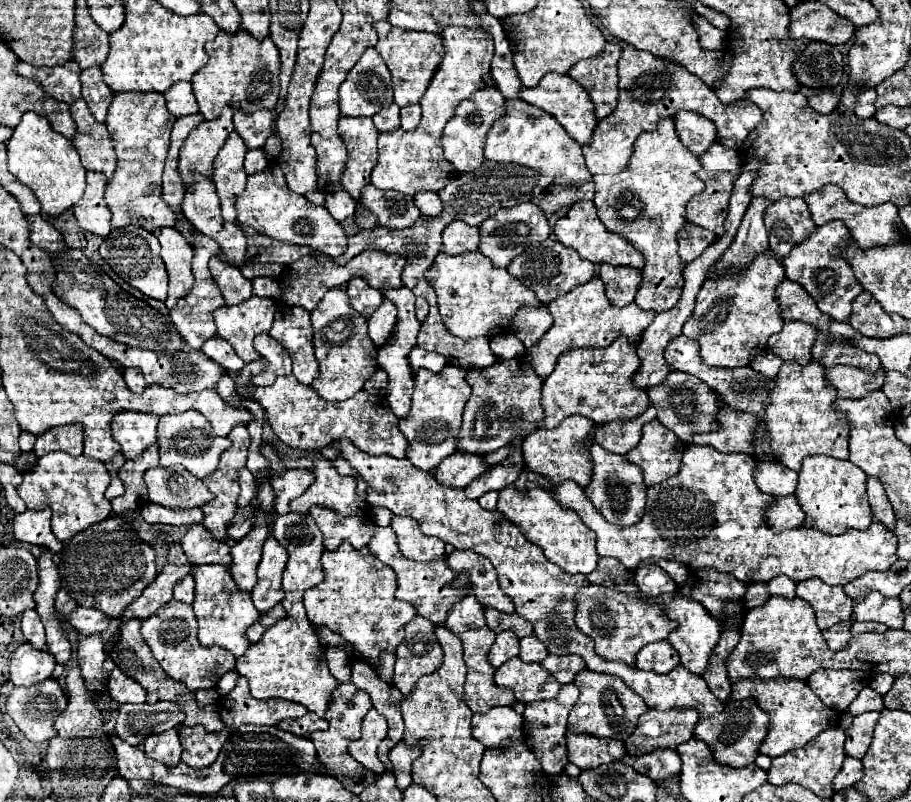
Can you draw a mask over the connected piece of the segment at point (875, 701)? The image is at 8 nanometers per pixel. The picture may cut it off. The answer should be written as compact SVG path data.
M864 687L848 711L852 715L858 715L864 711L882 711L882 709L884 709L882 695L878 695L872 687Z

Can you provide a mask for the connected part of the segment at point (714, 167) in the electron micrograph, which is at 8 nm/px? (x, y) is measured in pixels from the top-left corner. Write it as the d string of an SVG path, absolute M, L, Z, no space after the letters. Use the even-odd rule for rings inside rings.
M714 143L714 145L700 157L700 163L702 163L702 167L708 169L708 171L734 171L734 169L740 169L742 159L740 159L738 151L726 149L724 145Z

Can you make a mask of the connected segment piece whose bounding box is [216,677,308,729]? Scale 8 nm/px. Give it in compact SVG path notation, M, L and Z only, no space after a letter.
M244 677L238 679L236 687L228 695L218 699L216 707L228 729L236 729L240 725L278 725L284 719L304 717L308 713L304 705L294 701L254 699Z

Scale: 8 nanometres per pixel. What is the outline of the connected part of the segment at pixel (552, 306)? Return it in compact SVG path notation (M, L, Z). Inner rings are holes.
M600 277L590 279L588 283L574 287L572 291L560 295L552 303L548 303L548 311L554 319L554 325L546 331L546 335L532 347L528 349L528 359L534 367L534 371L546 379L556 365L556 359L562 351L568 347L608 347L614 339L618 337L628 337L630 343L636 343L642 335L642 331L654 321L656 311L644 311L636 307L636 303L630 303L626 307L616 307L608 303L608 297L604 293L604 283Z

